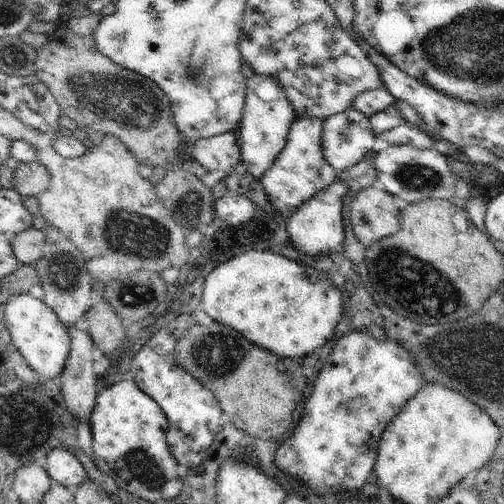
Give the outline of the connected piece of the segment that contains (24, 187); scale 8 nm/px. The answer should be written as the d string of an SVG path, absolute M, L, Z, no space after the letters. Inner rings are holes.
M40 161L31 163L20 163L12 178L12 189L19 192L23 197L38 197L50 182L48 169Z

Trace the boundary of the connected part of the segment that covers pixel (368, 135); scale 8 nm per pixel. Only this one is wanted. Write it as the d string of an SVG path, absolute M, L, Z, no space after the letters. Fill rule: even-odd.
M352 107L323 121L322 152L337 173L354 168L376 144L367 116Z

